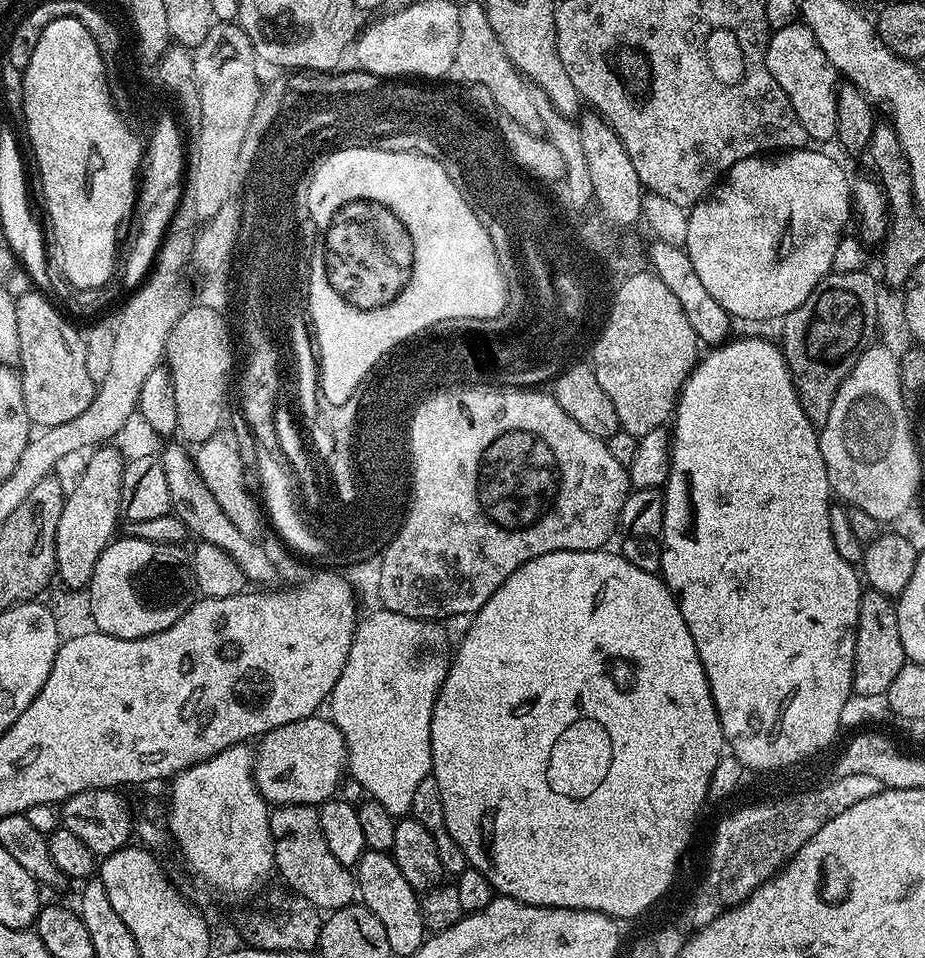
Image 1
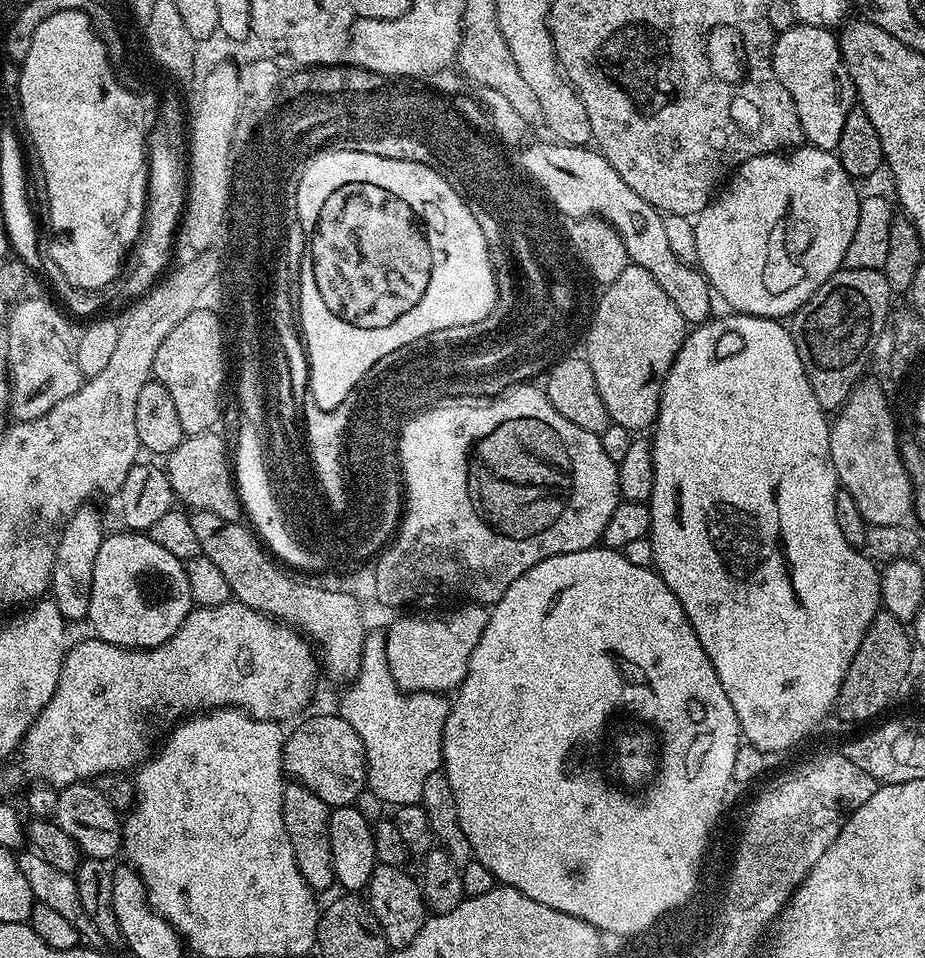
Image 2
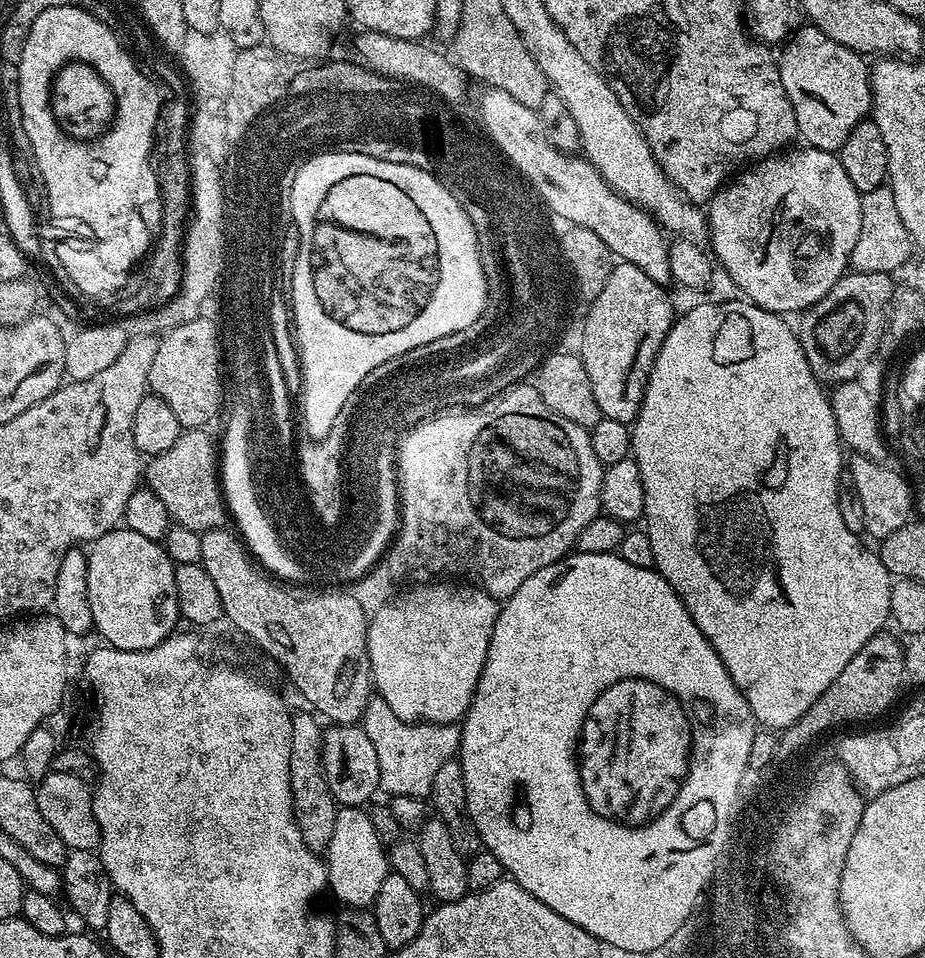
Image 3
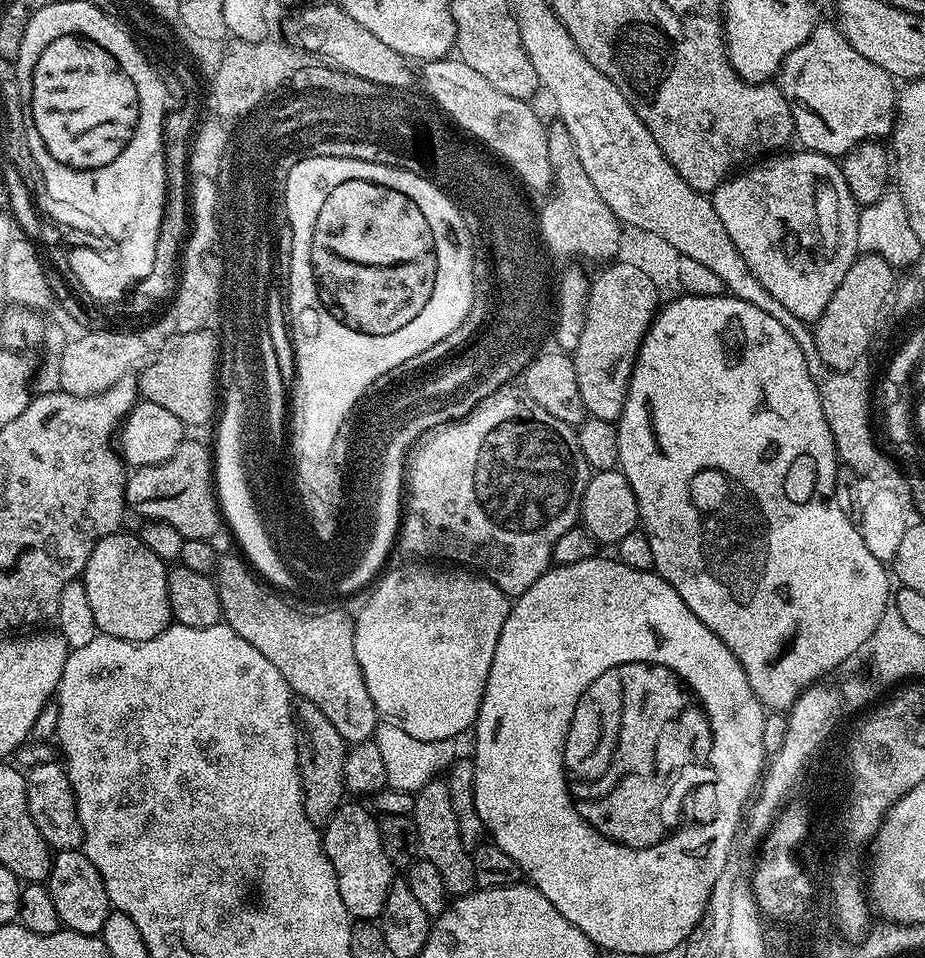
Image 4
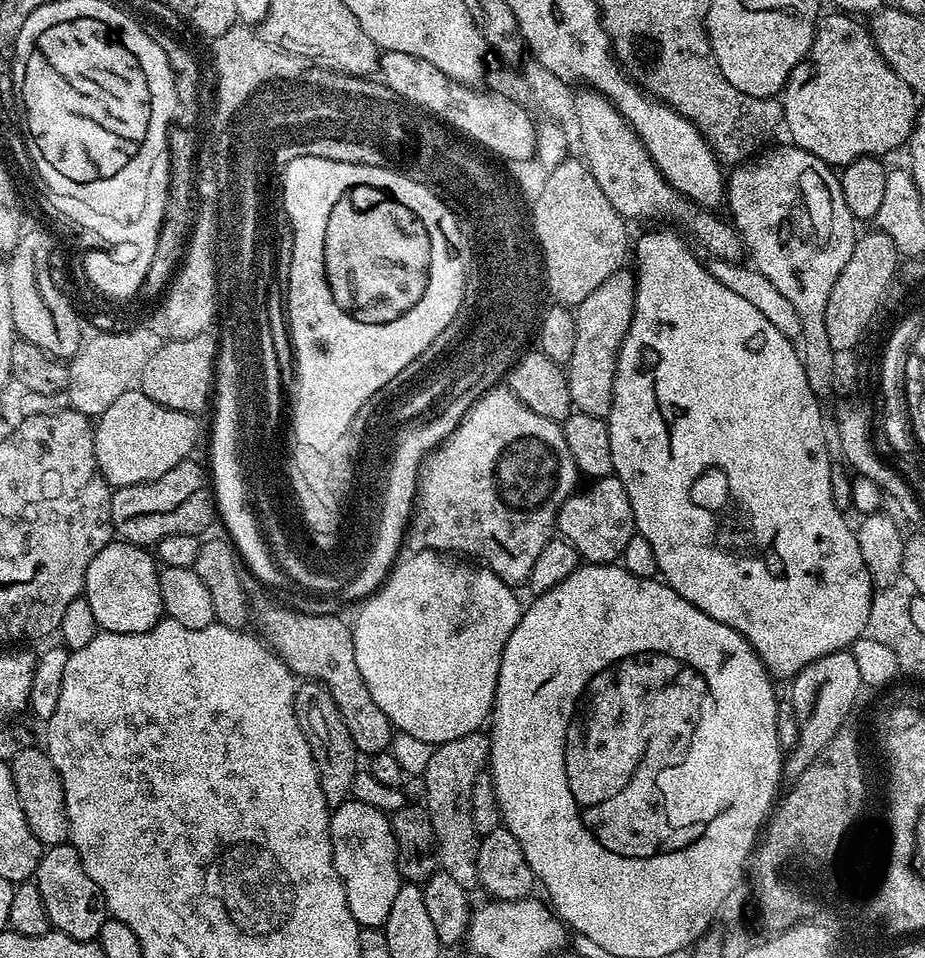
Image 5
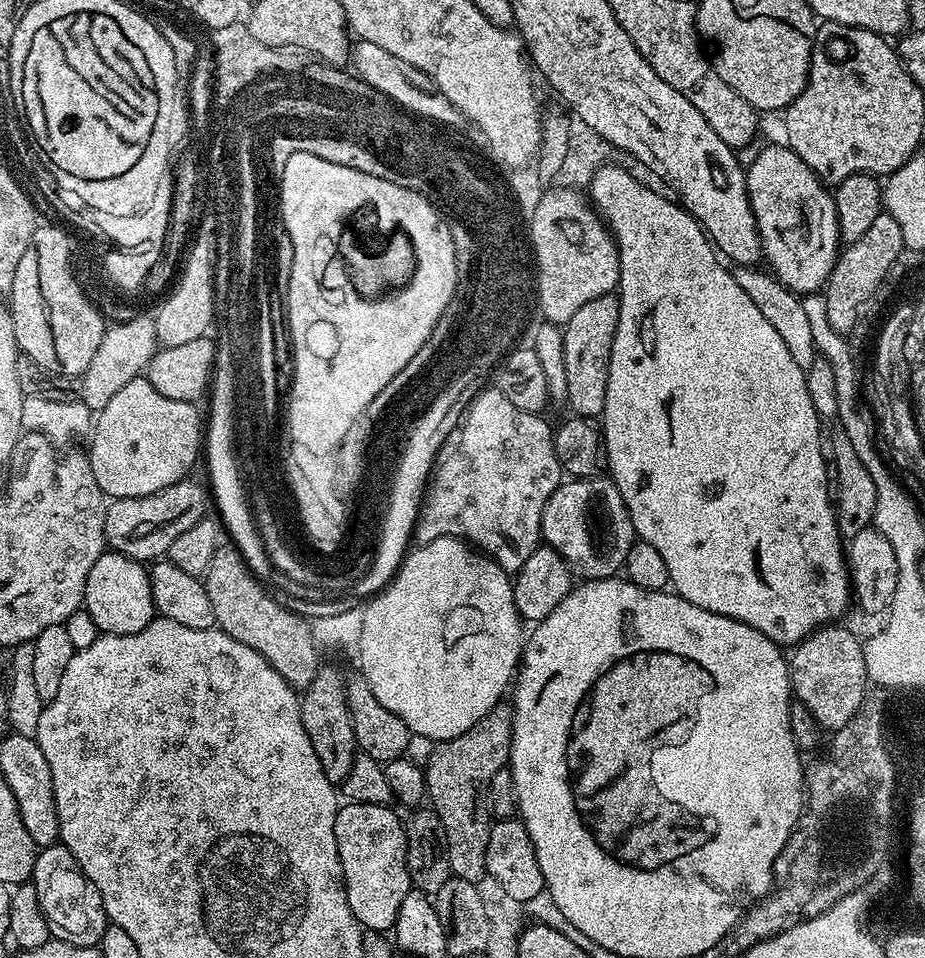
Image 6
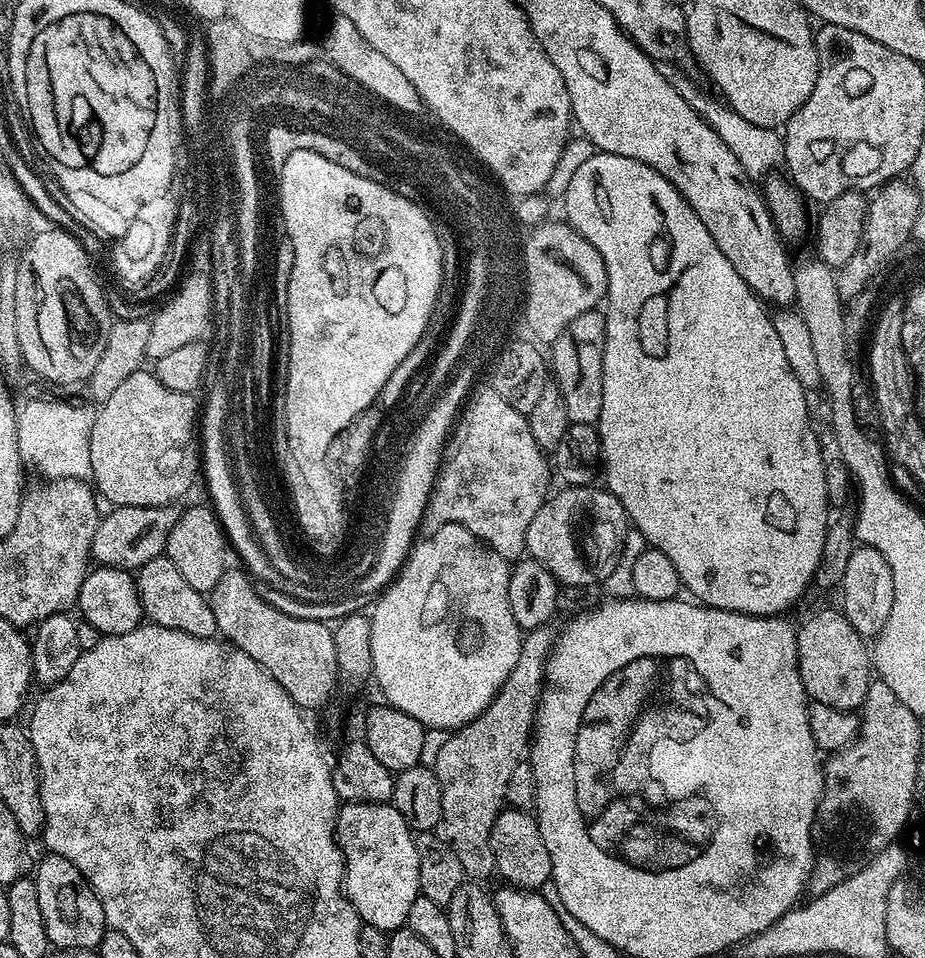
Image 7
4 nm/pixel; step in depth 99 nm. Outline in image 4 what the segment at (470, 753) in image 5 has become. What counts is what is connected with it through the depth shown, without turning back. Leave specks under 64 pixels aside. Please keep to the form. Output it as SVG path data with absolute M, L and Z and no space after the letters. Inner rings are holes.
M433 778L426 787L415 793L410 817L416 824L419 851L423 859L434 862L438 874L442 874L446 890L453 897L464 896L477 887L472 852L462 842L462 834L458 830L449 781L440 779L444 778Z

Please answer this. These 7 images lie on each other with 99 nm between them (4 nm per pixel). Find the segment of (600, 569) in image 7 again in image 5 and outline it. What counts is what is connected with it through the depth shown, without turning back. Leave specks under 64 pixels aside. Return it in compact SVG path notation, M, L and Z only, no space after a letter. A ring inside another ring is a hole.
M614 474L593 479L588 485L589 488L581 487L566 498L560 507L556 527L559 535L576 547L581 561L590 564L617 563L623 557L626 542L637 535L630 498Z

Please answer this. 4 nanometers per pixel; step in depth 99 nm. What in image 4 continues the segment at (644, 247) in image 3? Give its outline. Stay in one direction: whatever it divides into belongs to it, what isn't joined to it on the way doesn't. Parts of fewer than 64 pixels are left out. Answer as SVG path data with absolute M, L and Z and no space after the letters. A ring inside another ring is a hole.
M445 58L442 60L429 60L423 65L424 68L418 72L418 80L424 83L424 92L429 101L457 129L463 130L469 137L475 138L489 152L495 154L529 189L552 187L552 171L550 170L550 158L546 154L546 131L545 121L540 121L540 116L531 107L527 100L510 98L510 94L502 94L502 90L494 90L478 70L473 70L471 66L466 66L459 58Z

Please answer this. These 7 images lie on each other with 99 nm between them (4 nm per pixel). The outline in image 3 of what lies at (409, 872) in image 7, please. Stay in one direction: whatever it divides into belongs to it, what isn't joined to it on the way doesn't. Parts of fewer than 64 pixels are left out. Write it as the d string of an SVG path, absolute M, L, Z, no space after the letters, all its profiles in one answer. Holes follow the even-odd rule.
M337 807L336 817L334 818L334 834L330 838L326 849L326 863L328 865L328 887L331 895L336 895L348 908L368 910L375 905L378 890L382 890L382 882L388 877L390 869L388 867L386 845L378 840L378 833L374 830L368 812L363 807Z

